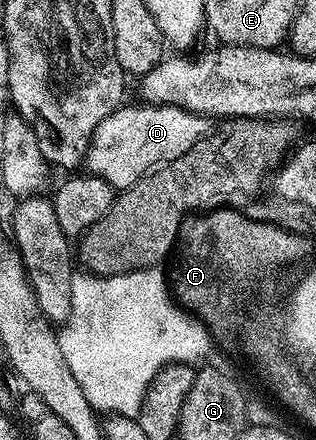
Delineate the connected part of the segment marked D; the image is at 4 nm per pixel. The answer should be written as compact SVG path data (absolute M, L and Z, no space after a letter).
M128 104L104 119L87 144L86 172L110 183L112 189L122 191L137 183L160 165L177 159L204 136L204 118L172 105Z

